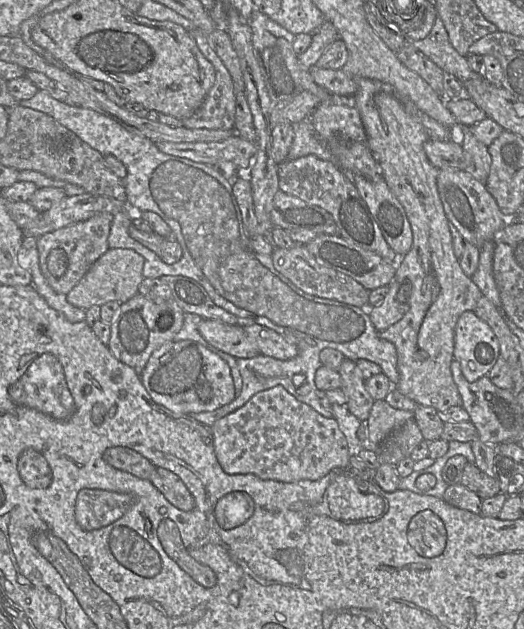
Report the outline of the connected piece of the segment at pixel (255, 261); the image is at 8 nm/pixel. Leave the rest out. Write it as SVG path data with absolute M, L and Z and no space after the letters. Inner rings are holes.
M45 90L30 99L19 101L19 105L41 111L53 117L61 125L76 134L82 141L103 156L113 155L127 169L124 185L127 195L127 207L114 214L108 236L109 248L131 249L144 258L144 278L161 278L161 276L184 276L198 282L219 307L241 317L254 320L257 324L270 328L286 340L296 345L298 354L289 360L279 360L262 354L253 358L237 359L238 370L242 376L242 390L229 404L219 408L220 413L233 412L243 406L252 396L275 386L284 387L299 401L312 407L325 418L334 418L332 413L323 408L317 397L315 375L322 365L320 352L325 348L336 349L345 358L356 362L366 359L378 364L393 385L399 381L397 351L394 344L380 338L366 309L342 303L336 300L310 295L296 287L289 279L279 273L273 266L272 255L255 253L251 247L250 237L243 226L241 212L232 191L232 181L213 166L161 152L155 142L125 129L113 118L89 108L69 105L53 98ZM132 211L141 213L151 211L159 215L170 227L172 238L182 249L182 257L174 264L166 264L156 253L134 240L129 234L132 225Z

